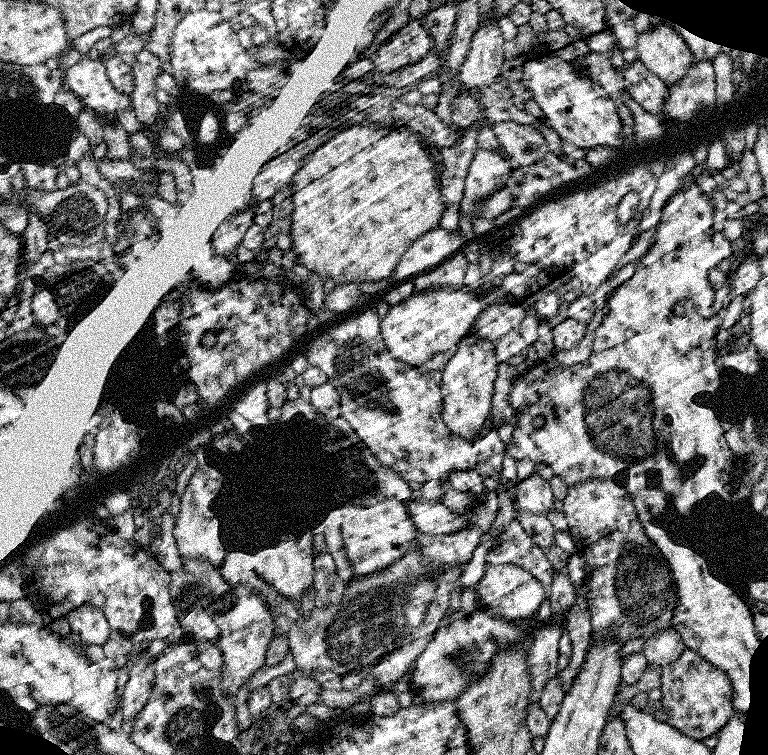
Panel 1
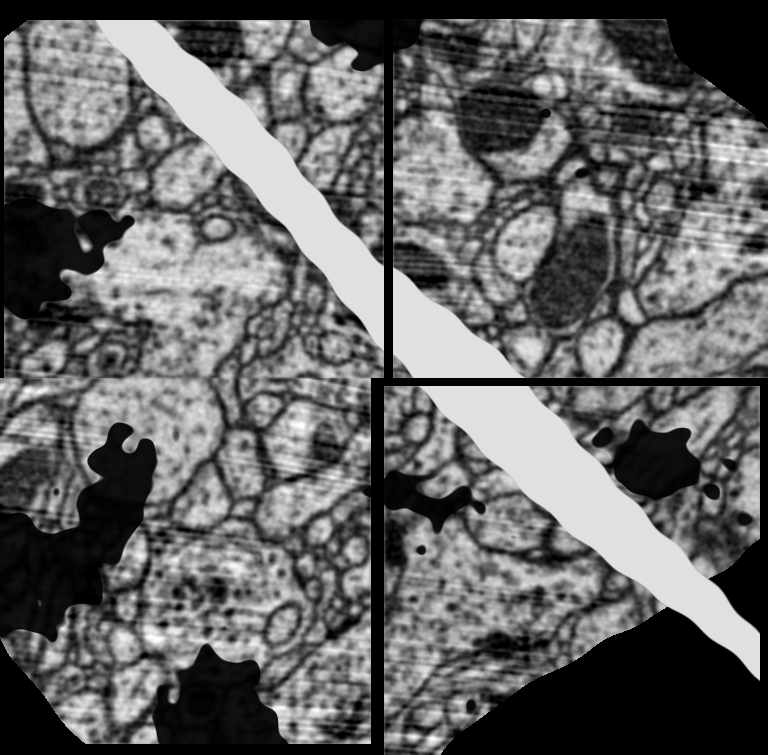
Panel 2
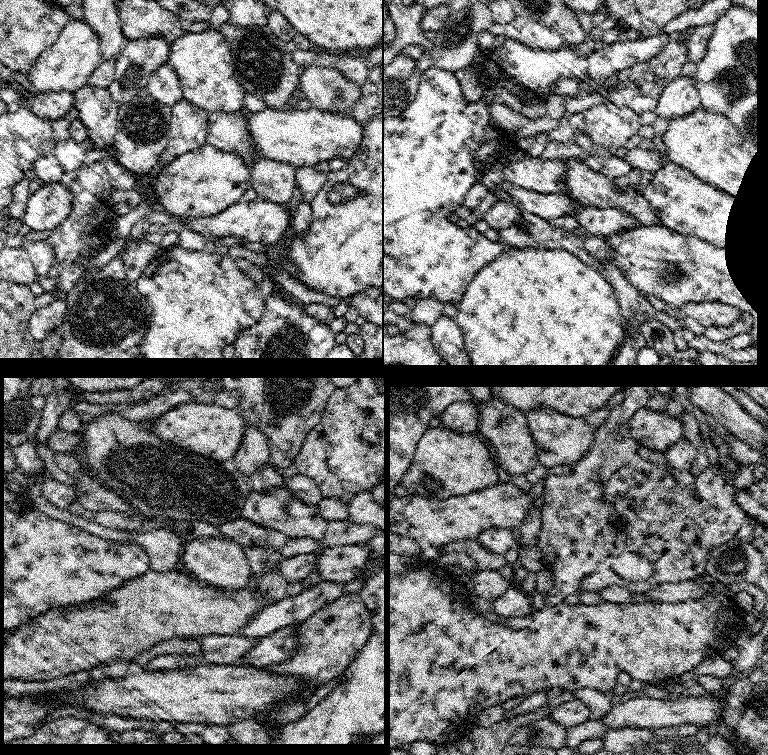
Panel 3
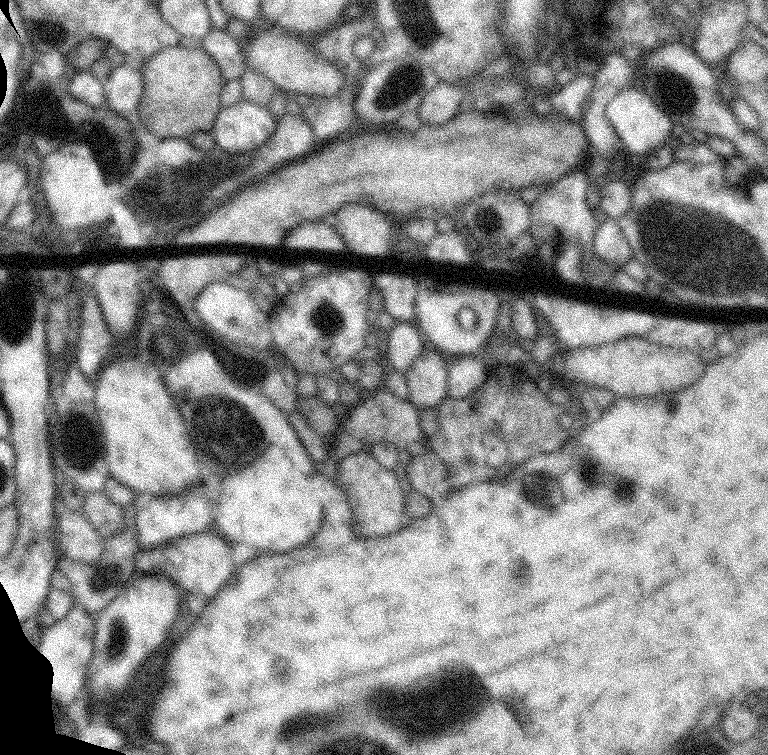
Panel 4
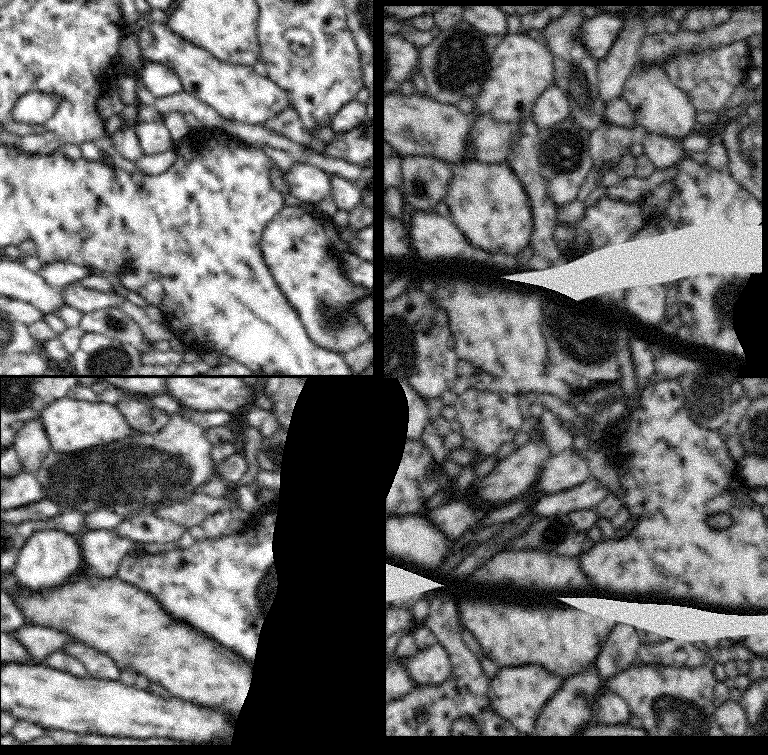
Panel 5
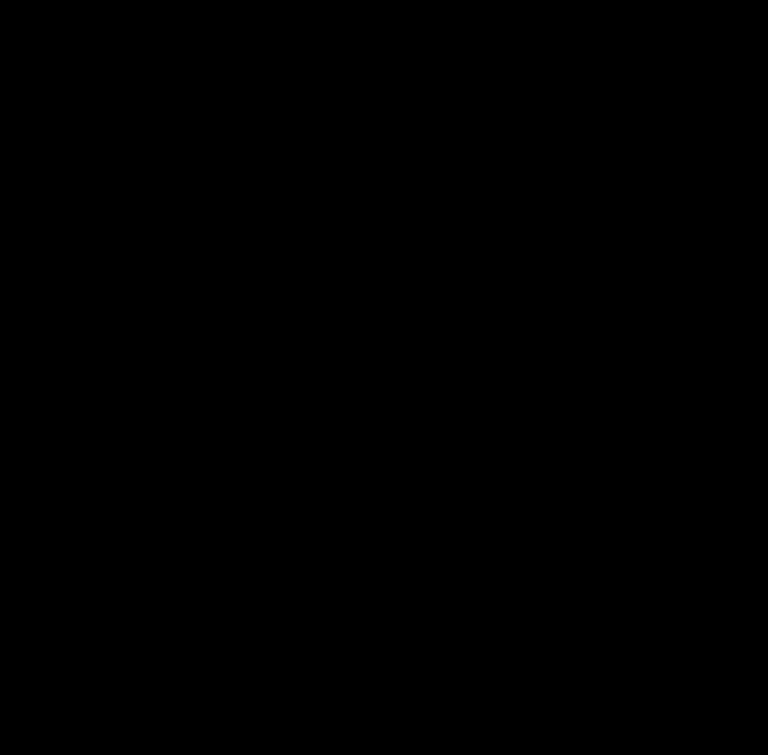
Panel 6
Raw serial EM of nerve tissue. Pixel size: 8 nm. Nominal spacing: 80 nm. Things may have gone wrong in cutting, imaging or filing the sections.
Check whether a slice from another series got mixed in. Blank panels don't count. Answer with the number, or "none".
4

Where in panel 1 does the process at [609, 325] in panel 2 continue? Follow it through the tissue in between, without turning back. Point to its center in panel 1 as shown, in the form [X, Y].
[508, 592]

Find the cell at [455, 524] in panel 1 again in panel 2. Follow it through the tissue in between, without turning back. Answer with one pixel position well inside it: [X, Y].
[500, 289]

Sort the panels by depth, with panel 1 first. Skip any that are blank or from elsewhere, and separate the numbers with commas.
1, 5, 3, 2

